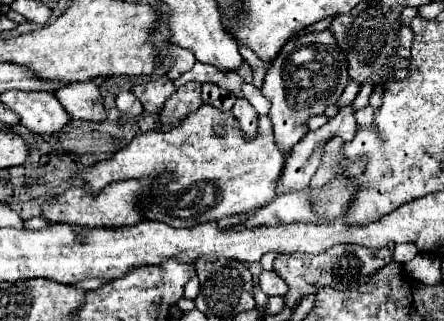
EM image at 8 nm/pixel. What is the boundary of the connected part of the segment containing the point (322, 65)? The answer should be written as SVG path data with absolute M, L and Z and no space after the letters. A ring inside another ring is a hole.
M330 30L294 36L276 56L266 72L262 94L272 102L270 120L274 126L274 140L282 150L288 150L308 132L306 120L324 114L324 108L336 104L348 84L346 54L338 46Z

